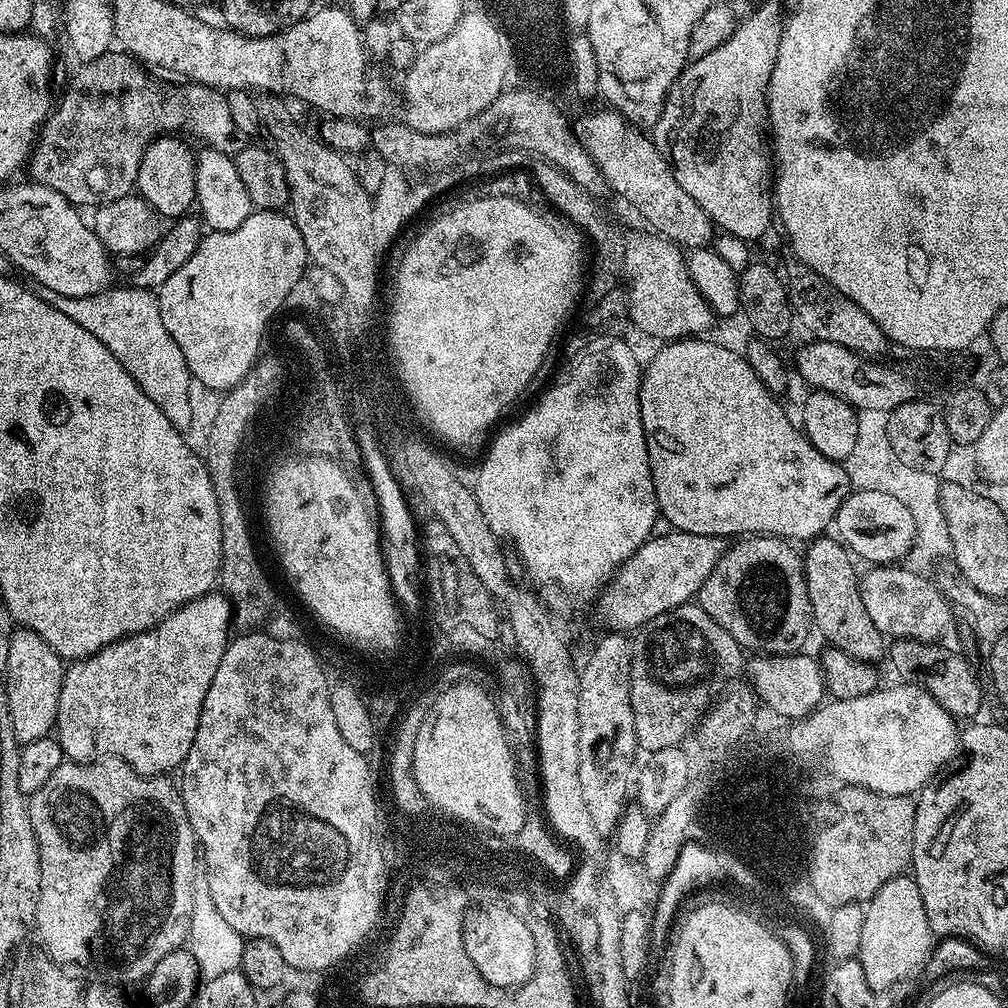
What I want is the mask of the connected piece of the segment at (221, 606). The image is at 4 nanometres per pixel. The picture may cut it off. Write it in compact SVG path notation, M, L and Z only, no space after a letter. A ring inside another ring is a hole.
M213 590L207 596L200 596L197 600L175 608L166 619L159 620L150 630L122 638L118 642L98 650L92 656L87 656L84 660L71 661L64 670L62 694L58 698L58 714L54 729L54 735L60 741L65 757L72 762L91 762L106 756L117 756L118 759L126 762L143 776L162 776L171 773L171 768L179 769L184 763L186 754L190 754L190 746L194 746L194 734L198 730L202 702L206 698L206 690L210 690L210 682L214 682L214 673L218 670L218 662L222 662L222 654L228 649L230 643L228 631L233 631L233 628L232 604L228 601L227 596Z

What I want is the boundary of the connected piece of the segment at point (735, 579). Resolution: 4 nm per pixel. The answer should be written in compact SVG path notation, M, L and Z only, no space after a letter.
M752 534L747 538L740 538L735 541L733 546L725 547L722 558L718 558L718 562L714 566L714 570L710 570L710 578L706 578L704 585L700 587L698 593L698 603L702 611L710 614L710 618L714 618L714 622L718 622L718 626L722 626L722 630L726 630L726 634L735 634L743 640L743 645L750 651L760 651L771 653L778 656L787 656L796 654L801 651L800 648L808 640L808 635L813 635L814 625L812 622L812 607L810 606L810 598L808 597L808 587L806 586L806 578L804 577L804 561L801 553L795 552L793 545L789 541L778 536L766 536L763 534Z

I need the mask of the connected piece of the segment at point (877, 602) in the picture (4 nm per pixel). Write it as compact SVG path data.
M872 566L867 570L868 573L860 576L862 602L866 602L866 611L870 613L870 619L885 637L898 640L921 640L931 644L943 641L945 639L943 636L951 634L953 605L929 577L914 574L905 566Z

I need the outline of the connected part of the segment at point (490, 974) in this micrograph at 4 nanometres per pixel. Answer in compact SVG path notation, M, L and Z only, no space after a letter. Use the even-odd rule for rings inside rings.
M480 916L472 924L465 926L466 943L470 962L478 966L478 974L496 989L516 988L526 983L534 974L534 938L528 929L528 921L513 919L513 916Z

